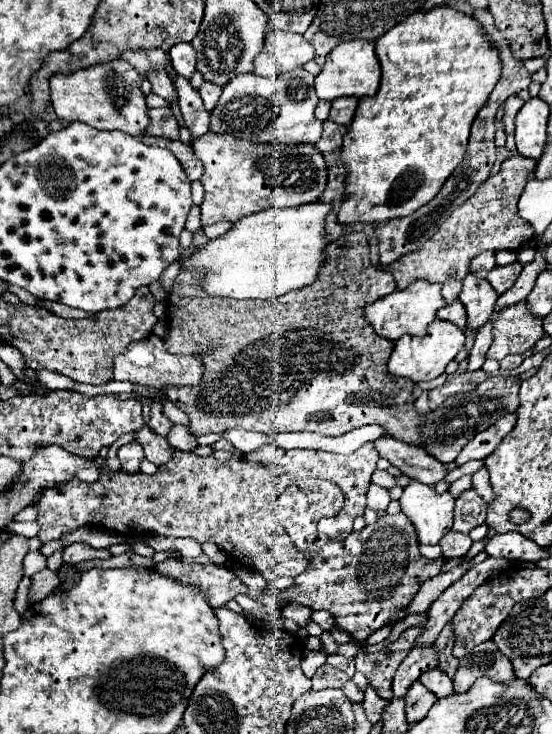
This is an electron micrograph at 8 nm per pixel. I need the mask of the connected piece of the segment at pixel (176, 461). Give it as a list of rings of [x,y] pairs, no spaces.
[[[372,442],[350,456],[322,450],[288,450],[278,464],[256,464],[244,458],[220,462],[214,456],[200,458],[192,452],[174,450],[174,458],[166,466],[160,466],[154,476],[118,472],[110,478],[106,460],[98,458],[102,476],[94,484],[70,480],[70,484],[42,492],[40,500],[34,504],[40,524],[38,538],[42,542],[58,540],[64,532],[82,526],[102,526],[124,536],[190,536],[200,544],[206,540],[218,544],[230,558],[262,574],[270,584],[278,576],[298,576],[306,570],[306,554],[300,554],[286,530],[276,522],[279,520],[276,502],[284,488],[307,477],[330,480],[340,486],[346,498],[342,514],[322,518],[316,528],[324,528],[332,540],[346,540],[352,532],[354,518],[366,508],[366,492],[376,462],[378,454]]]

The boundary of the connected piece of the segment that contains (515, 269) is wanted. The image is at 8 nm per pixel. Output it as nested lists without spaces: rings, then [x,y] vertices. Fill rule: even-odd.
[[[514,262],[514,264],[508,264],[508,266],[494,266],[488,272],[486,280],[496,288],[498,294],[504,294],[508,288],[512,288],[512,284],[520,276],[520,272],[522,272],[522,264],[520,262]]]

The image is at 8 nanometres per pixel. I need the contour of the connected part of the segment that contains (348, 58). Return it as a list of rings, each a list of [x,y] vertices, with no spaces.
[[[352,40],[334,48],[334,52],[330,52],[330,56],[326,58],[326,64],[322,66],[322,72],[316,76],[314,84],[318,98],[328,102],[344,96],[354,98],[374,96],[378,92],[378,86],[380,86],[380,62],[376,58],[374,42],[368,40]]]

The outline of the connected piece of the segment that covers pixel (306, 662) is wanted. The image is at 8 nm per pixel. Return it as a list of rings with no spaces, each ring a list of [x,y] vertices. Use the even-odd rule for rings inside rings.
[[[318,650],[318,652],[306,652],[302,658],[302,670],[308,678],[314,676],[314,672],[326,662],[326,652]]]

